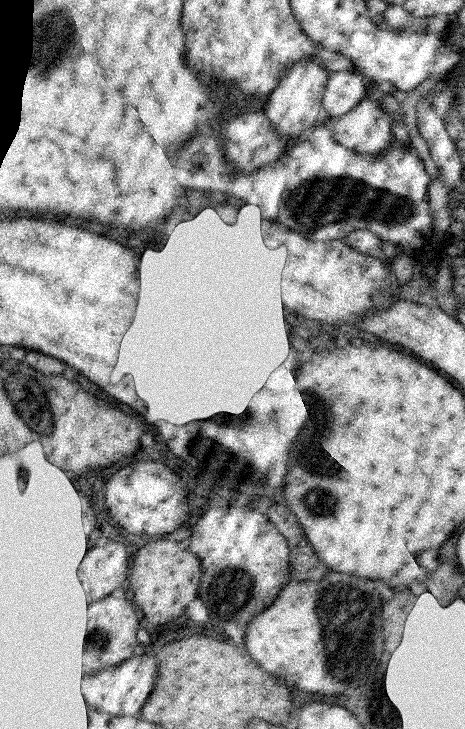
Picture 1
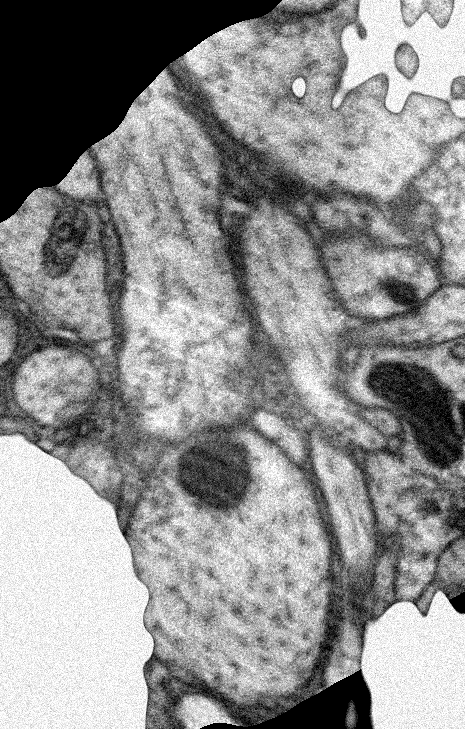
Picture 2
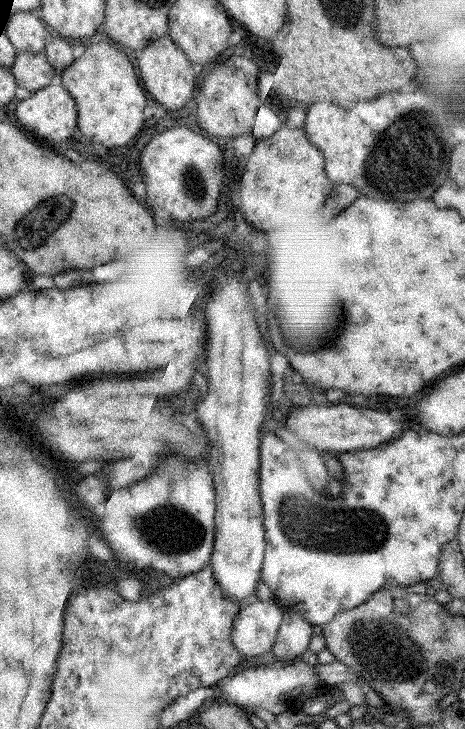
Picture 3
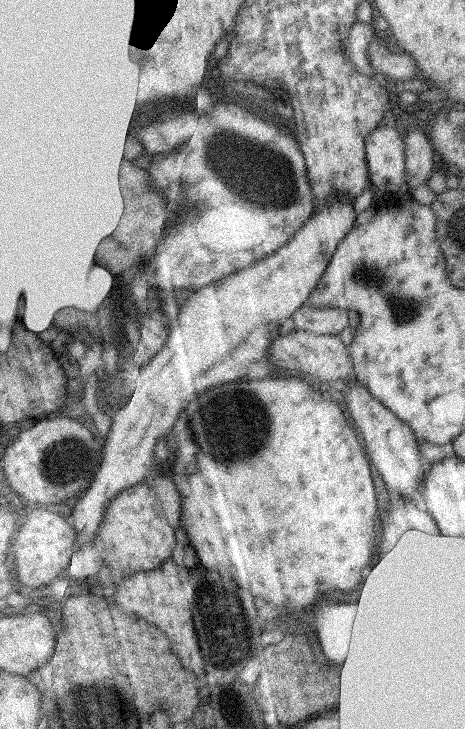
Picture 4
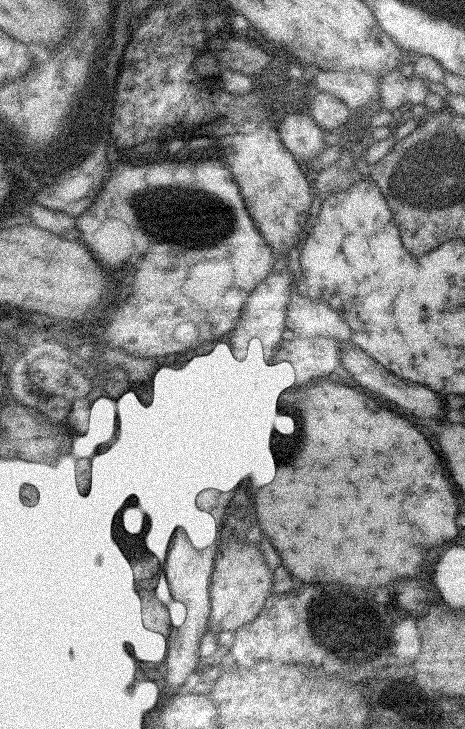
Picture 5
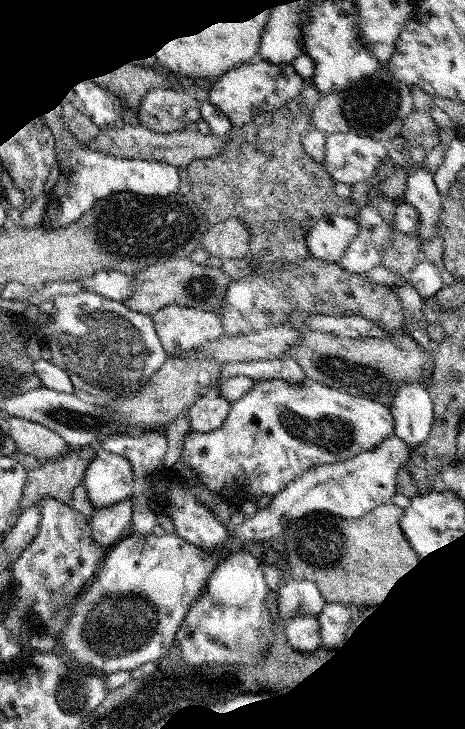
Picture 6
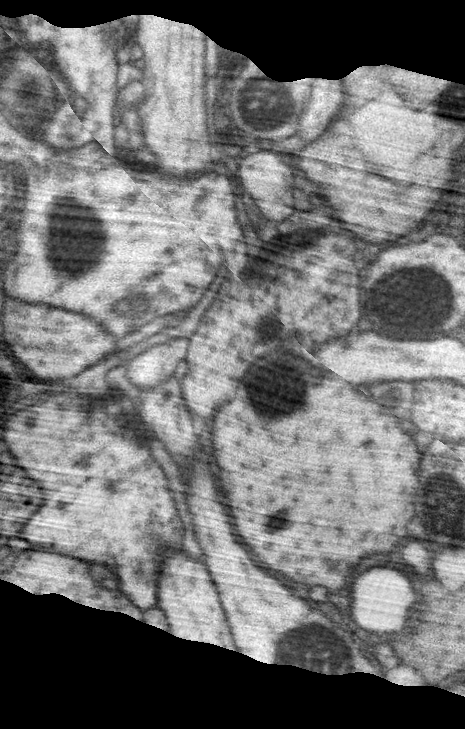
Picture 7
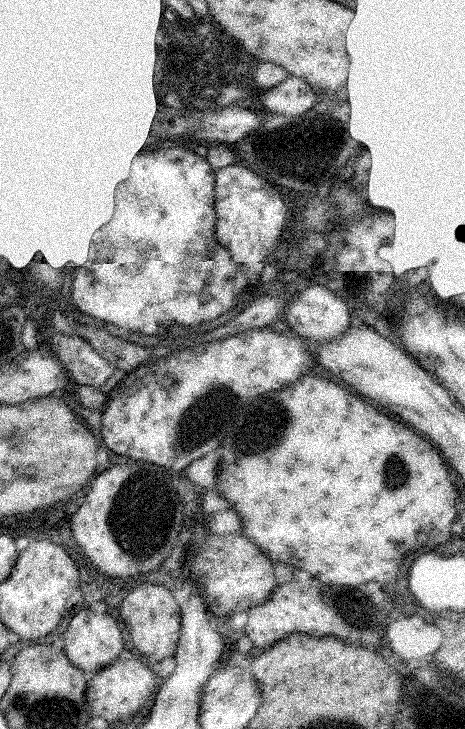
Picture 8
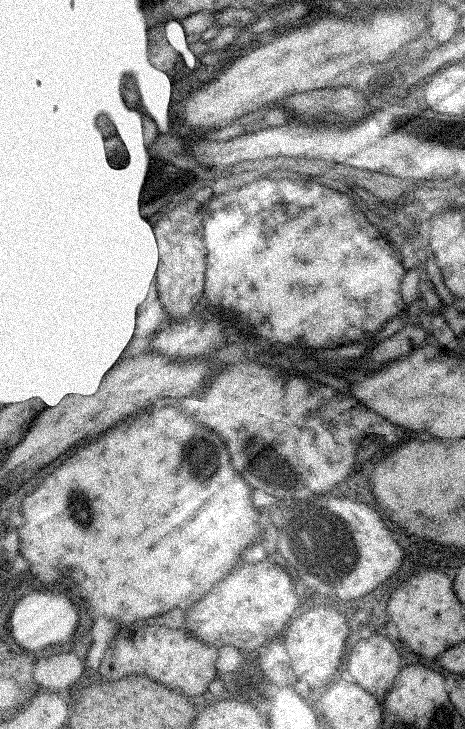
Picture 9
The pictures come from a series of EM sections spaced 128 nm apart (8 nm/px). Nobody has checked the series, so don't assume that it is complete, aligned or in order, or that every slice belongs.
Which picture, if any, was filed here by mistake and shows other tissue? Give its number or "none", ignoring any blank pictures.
6

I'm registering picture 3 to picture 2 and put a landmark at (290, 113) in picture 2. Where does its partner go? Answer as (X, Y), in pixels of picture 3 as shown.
(12, 479)

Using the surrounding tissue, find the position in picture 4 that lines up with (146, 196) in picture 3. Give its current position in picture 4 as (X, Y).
(39, 429)

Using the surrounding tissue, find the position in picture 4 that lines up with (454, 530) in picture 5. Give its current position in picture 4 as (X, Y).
(349, 574)

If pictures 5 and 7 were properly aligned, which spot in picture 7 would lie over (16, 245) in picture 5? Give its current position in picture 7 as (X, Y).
(155, 116)

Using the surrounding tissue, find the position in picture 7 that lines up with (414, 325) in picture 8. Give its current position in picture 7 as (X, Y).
(142, 493)

